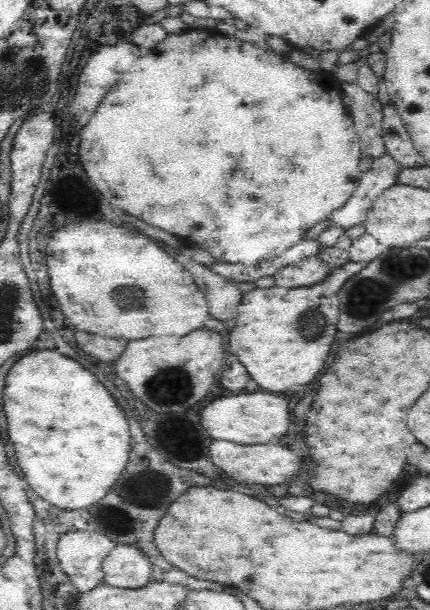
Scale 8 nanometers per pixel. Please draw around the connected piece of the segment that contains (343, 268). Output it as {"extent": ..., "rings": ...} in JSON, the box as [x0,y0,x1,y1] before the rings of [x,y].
{"extent":[229,260,369,392],"rings":[[[349,260],[331,269],[317,284],[309,286],[287,288],[275,285],[247,291],[238,306],[237,324],[229,334],[229,352],[241,360],[251,378],[265,390],[283,392],[293,384],[309,384],[325,366],[337,334],[340,290],[369,263]]]}

